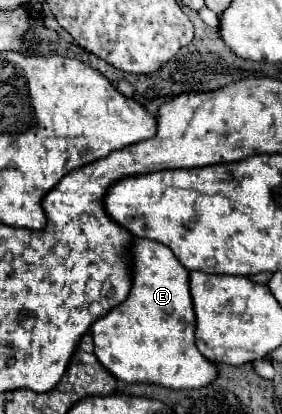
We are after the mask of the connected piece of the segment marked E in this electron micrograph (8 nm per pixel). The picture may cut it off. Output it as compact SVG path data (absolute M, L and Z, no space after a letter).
M134 239L130 247L134 271L132 271L132 289L124 303L110 309L104 317L100 317L92 327L94 337L94 353L98 361L120 381L126 383L152 383L168 389L200 389L216 381L218 369L212 361L208 361L194 343L194 309L190 299L188 275L186 267L176 259L176 255L158 241L150 239Z

